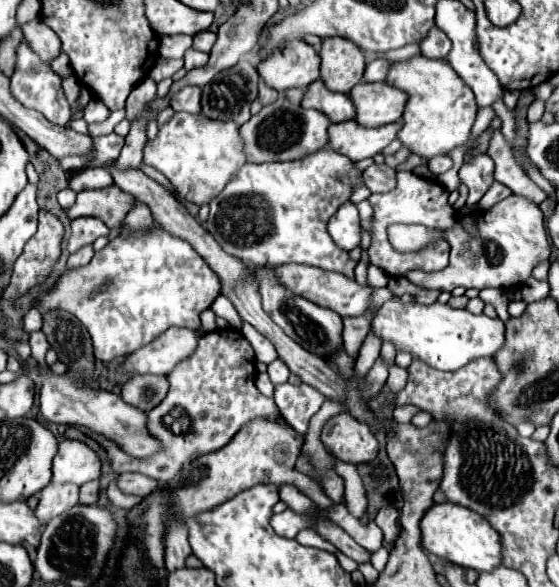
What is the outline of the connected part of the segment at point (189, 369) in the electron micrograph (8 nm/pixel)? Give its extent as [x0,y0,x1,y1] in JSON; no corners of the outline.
[73,327,283,481]

